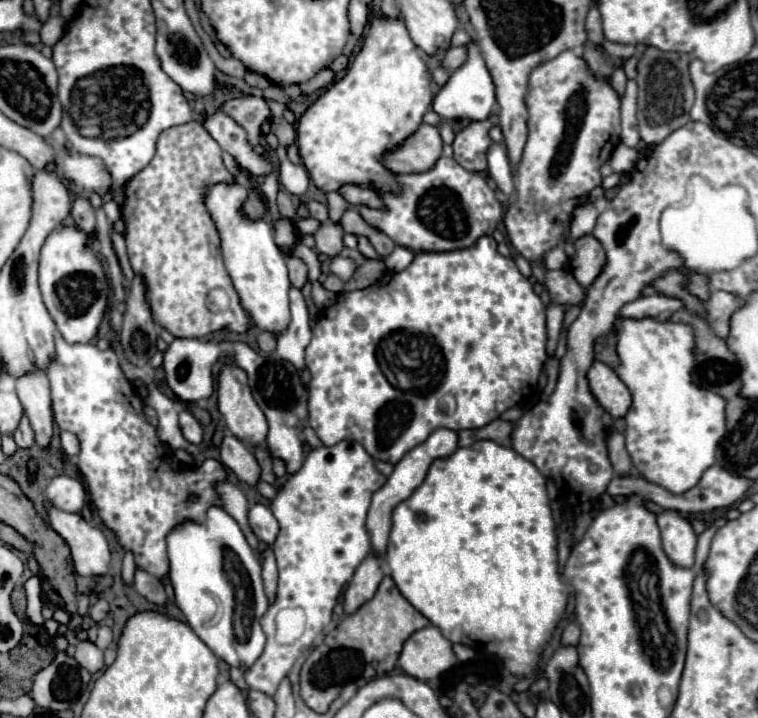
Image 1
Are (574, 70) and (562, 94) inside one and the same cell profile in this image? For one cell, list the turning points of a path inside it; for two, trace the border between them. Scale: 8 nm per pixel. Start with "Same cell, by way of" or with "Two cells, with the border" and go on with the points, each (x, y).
Same cell, by way of (571, 82)

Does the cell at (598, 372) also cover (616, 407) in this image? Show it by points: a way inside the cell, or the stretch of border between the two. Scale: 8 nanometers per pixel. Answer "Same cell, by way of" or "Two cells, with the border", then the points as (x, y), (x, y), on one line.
Same cell, by way of (602, 395)

